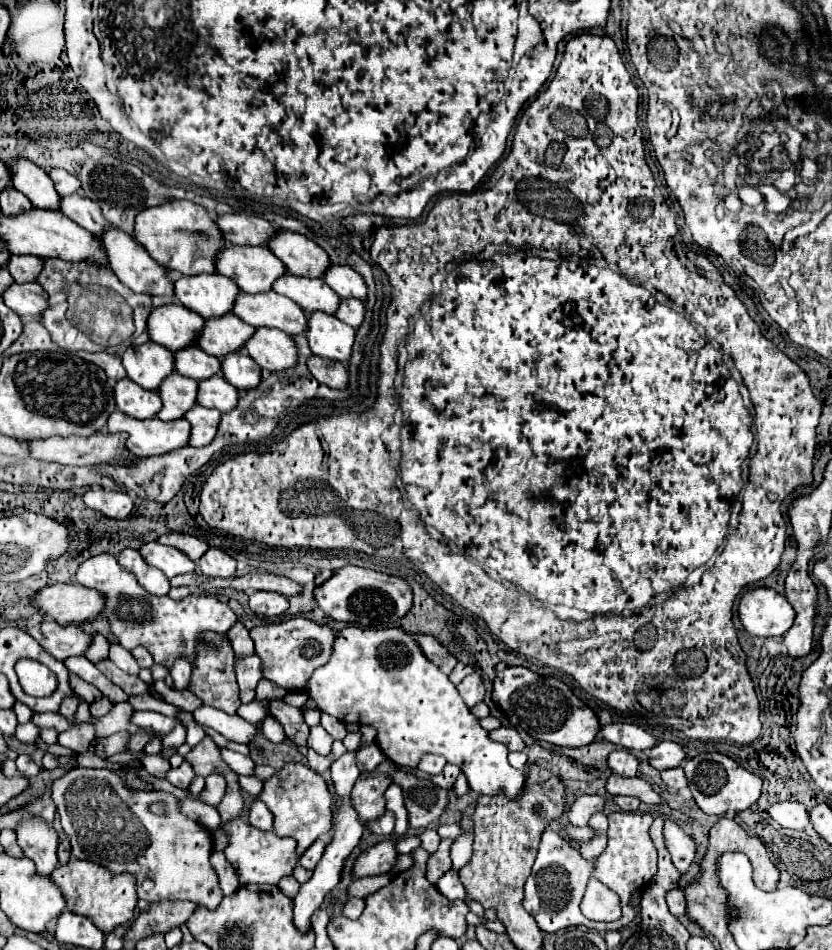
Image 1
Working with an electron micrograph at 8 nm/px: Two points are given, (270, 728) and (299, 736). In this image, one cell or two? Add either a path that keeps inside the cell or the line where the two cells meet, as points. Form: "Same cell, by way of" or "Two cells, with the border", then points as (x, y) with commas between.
Two cells, with the border (268, 714), (275, 718), (275, 720), (279, 722), (279, 724), (283, 727), (284, 733), (286, 734), (286, 739)

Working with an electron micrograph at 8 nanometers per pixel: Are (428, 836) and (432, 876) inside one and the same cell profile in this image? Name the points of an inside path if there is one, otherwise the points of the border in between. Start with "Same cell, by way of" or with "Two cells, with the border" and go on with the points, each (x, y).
Two cells, with the border (430, 855), (434, 854), (438, 850), (440, 841), (442, 839)

